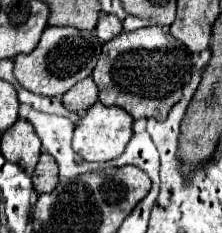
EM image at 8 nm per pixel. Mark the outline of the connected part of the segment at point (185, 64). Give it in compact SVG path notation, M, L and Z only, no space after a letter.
M146 27L132 33L120 33L102 45L100 59L92 71L92 79L100 91L104 105L118 105L134 119L154 117L164 121L168 111L180 101L186 75L192 69L188 49L162 27Z

